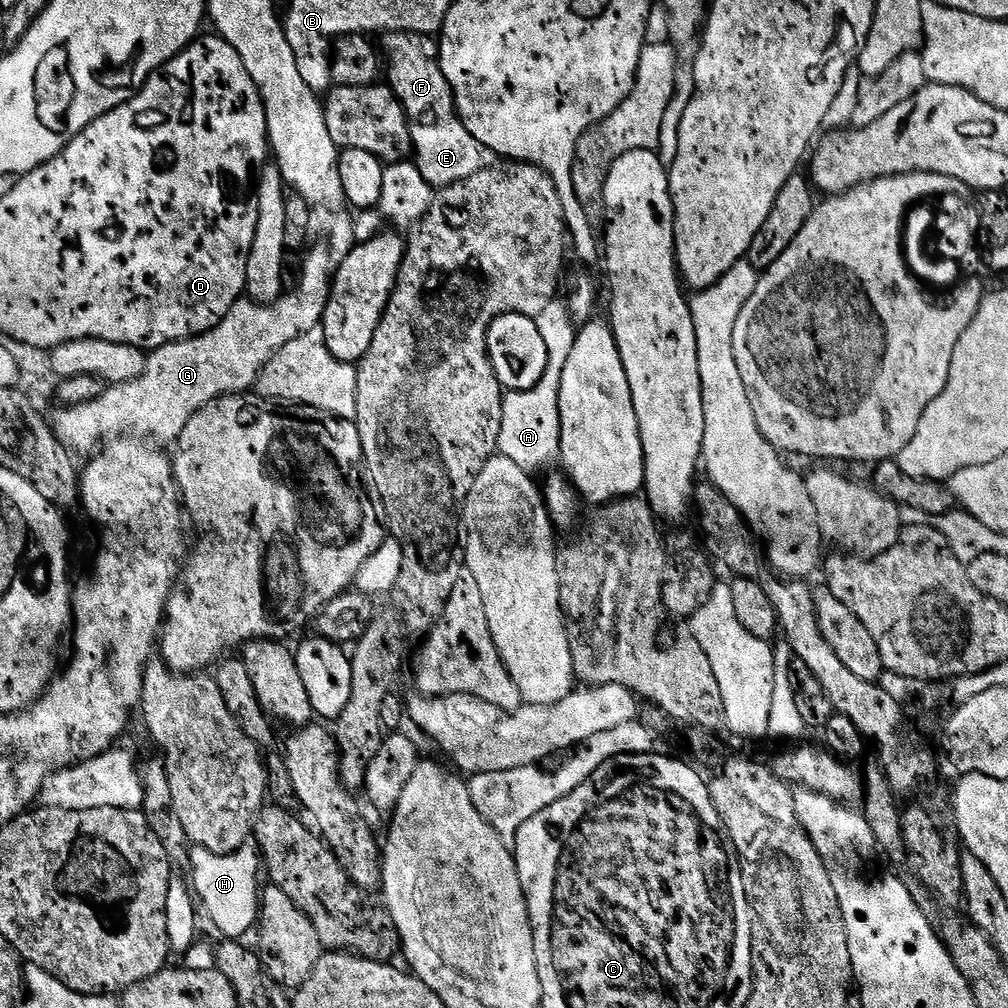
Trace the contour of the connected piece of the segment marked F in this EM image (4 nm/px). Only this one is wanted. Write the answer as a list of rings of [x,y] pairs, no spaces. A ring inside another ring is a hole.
[[[386,32],[382,40],[382,52],[386,57],[386,83],[398,102],[402,102],[409,118],[420,122],[425,118],[451,117],[456,110],[456,99],[450,82],[446,82],[446,74],[442,74],[439,43],[432,36],[413,32]]]

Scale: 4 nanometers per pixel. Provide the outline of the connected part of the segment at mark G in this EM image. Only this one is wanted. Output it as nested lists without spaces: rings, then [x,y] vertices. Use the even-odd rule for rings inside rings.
[[[327,247],[324,248],[316,248],[312,253],[305,255],[305,268],[298,276],[300,285],[293,292],[292,289],[285,291],[284,295],[272,304],[257,304],[251,298],[241,298],[229,310],[226,318],[222,318],[218,327],[200,336],[155,349],[148,357],[146,370],[138,378],[125,384],[105,387],[104,393],[94,402],[61,407],[61,412],[56,417],[53,415],[50,420],[56,437],[76,454],[95,453],[107,441],[124,438],[129,434],[144,434],[140,432],[149,432],[160,440],[179,441],[186,422],[190,422],[194,413],[222,396],[247,393],[251,389],[248,387],[251,384],[253,387],[259,381],[264,367],[275,358],[276,353],[283,350],[286,342],[294,342],[294,338],[321,327],[334,279],[334,256]]]

